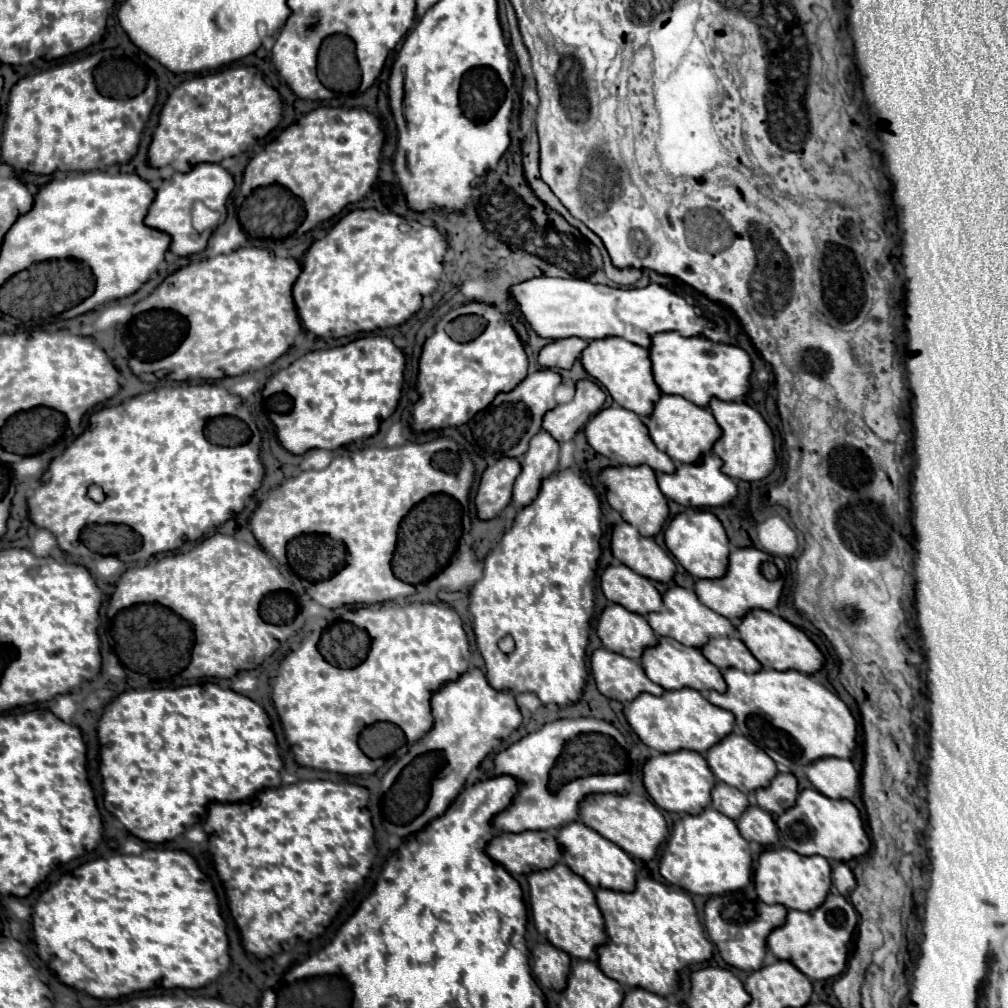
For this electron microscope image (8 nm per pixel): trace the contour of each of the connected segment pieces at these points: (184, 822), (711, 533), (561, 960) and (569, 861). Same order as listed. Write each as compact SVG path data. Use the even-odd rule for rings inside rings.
M212 682L206 684L192 684L192 686L182 686L182 688L158 688L158 690L132 690L132 692L124 692L120 694L114 702L110 702L98 722L96 728L98 734L98 742L100 742L100 776L102 776L102 786L104 786L104 806L110 814L114 814L124 828L146 842L168 842L174 840L176 836L180 836L188 826L192 826L202 812L206 810L206 806L210 802L224 802L224 804L232 804L232 802L242 802L242 800L250 800L256 792L262 792L266 788L278 788L280 786L280 768L282 762L278 758L278 748L276 748L276 738L274 732L270 728L270 718L268 714L250 698L236 694L232 690L222 690Z
M688 510L676 514L664 530L666 548L694 578L720 578L728 566L728 538L722 522L708 510Z
M540 942L532 948L532 958L532 972L538 978L538 982L556 992L564 990L566 976L570 972L570 956L548 942Z
M574 820L558 830L558 844L564 852L562 862L570 870L574 870L578 876L582 876L592 888L608 888L608 890L618 890L618 892L632 892L634 888L634 874L636 874L636 864L632 858L618 848L614 842L606 840L600 836L596 830L588 828L580 820Z

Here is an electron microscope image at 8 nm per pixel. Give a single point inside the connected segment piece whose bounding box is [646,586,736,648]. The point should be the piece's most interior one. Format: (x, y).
(684, 618)

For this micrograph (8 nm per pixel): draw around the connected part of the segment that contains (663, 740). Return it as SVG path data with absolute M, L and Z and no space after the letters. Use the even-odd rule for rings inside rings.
M680 688L666 690L662 696L640 694L628 706L624 706L624 716L638 738L658 752L676 752L676 750L694 750L706 752L712 744L720 742L734 728L732 712L710 704L698 690Z

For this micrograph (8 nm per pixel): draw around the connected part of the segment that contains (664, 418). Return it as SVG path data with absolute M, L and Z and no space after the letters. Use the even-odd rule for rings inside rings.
M662 394L654 406L654 412L646 420L648 434L658 450L666 452L674 462L692 464L700 452L710 452L712 444L720 438L720 426L712 420L712 412L688 402L682 396Z

